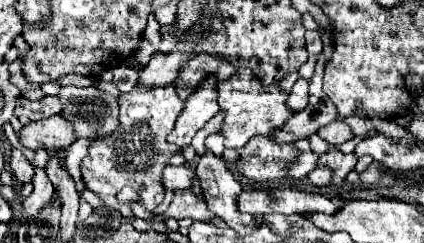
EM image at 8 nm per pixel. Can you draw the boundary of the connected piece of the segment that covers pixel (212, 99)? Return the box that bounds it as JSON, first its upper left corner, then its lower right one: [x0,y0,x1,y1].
[168,77,220,151]

